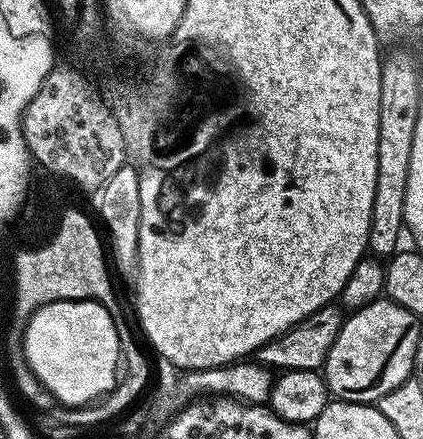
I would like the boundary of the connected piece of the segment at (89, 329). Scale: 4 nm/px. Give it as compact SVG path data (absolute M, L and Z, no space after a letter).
M80 299L79 301L55 301L51 305L43 305L37 312L30 315L29 322L23 327L23 342L25 345L25 360L29 362L30 369L35 373L35 377L39 377L39 381L43 381L43 385L53 395L54 400L58 404L64 405L66 408L83 407L92 404L94 401L106 396L113 390L119 378L119 364L121 358L121 335L117 331L118 320L112 313L104 307L102 303L96 303L94 299Z

